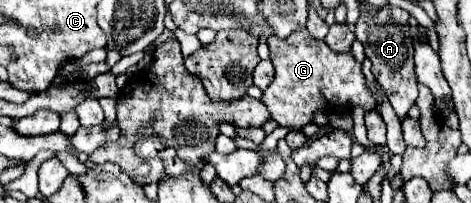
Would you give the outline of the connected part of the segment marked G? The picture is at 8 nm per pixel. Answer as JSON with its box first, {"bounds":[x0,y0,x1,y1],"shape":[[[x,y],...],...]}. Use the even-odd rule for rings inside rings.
{"bounds":[262,30,376,128],"shape":[[[300,30],[300,34],[292,34],[292,38],[268,38],[270,46],[270,60],[276,68],[274,82],[262,94],[262,104],[268,108],[270,118],[276,120],[280,126],[302,128],[312,120],[316,108],[348,108],[350,106],[364,106],[364,110],[374,110],[376,102],[366,88],[364,74],[360,64],[352,58],[350,52],[336,54],[324,46],[322,40],[314,40],[308,30]]]}

